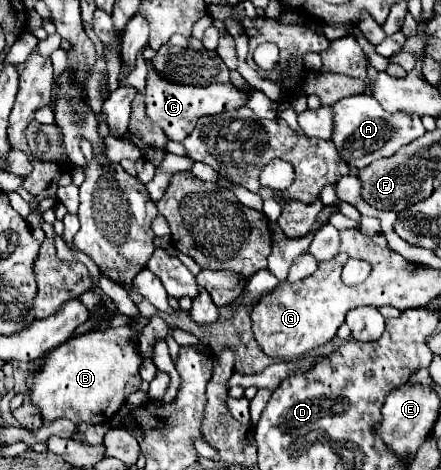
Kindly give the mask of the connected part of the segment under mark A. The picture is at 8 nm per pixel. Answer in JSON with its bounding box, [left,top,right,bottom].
[331,93,425,169]

